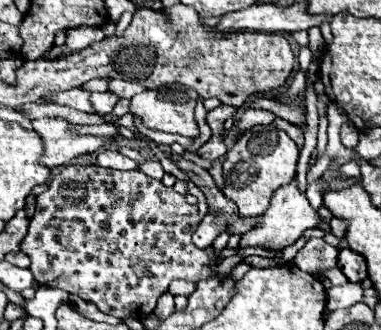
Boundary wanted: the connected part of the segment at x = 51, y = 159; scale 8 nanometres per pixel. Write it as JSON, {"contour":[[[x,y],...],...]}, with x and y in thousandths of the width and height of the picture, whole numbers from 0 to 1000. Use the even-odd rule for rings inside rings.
{"contour":[[[163,355],[89,361],[84,379],[100,403],[110,403],[110,421],[126,445],[126,464],[110,476],[121,506],[173,500],[184,482],[205,470],[247,464],[262,445],[294,433],[294,415],[236,415],[194,403],[189,373]]]}

